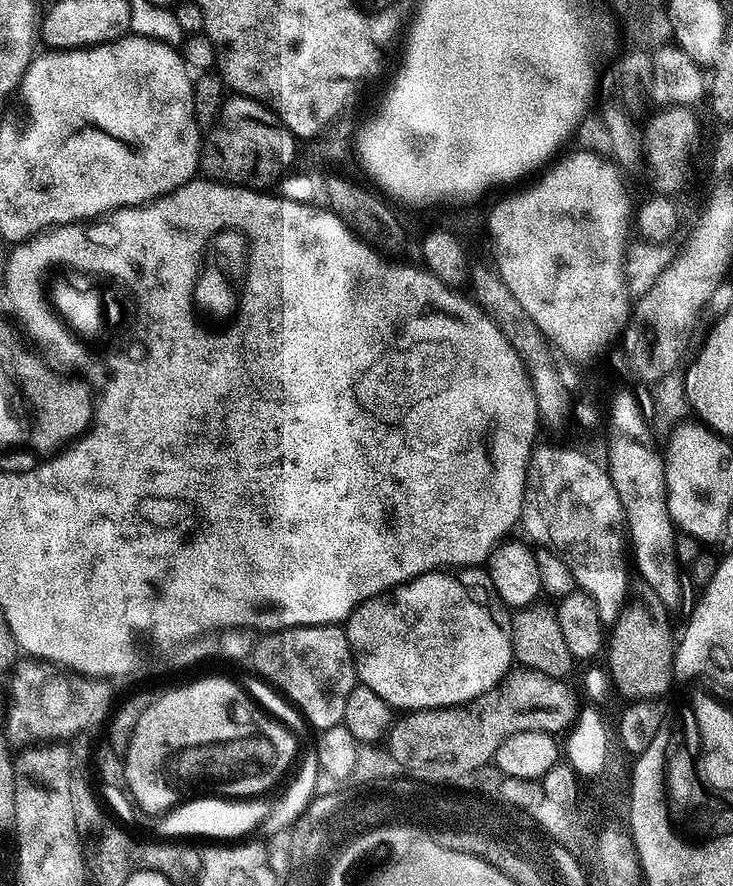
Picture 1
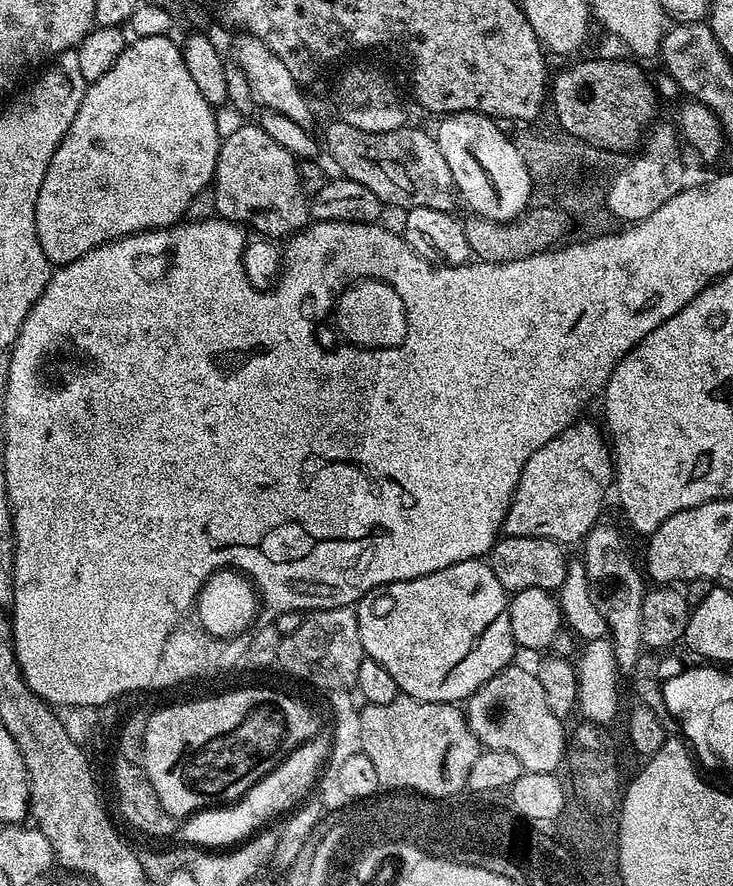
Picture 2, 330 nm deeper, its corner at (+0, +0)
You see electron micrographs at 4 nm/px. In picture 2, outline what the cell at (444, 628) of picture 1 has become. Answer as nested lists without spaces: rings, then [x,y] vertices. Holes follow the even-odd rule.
[[[483,559],[463,560],[454,566],[446,566],[446,570],[438,570],[434,574],[426,574],[422,578],[387,584],[381,588],[374,589],[373,592],[366,593],[355,605],[356,617],[358,618],[358,638],[362,640],[365,657],[378,662],[378,666],[382,666],[390,674],[390,678],[394,680],[403,695],[413,696],[415,700],[425,700],[435,704],[464,702],[467,701],[469,696],[478,691],[487,680],[497,676],[503,668],[509,667],[513,663],[512,655],[518,652],[518,645],[513,640],[512,631],[507,626],[501,627],[501,632],[497,636],[491,636],[488,633],[492,628],[492,624],[498,623],[499,620],[501,623],[502,617],[508,611],[509,599],[509,593],[504,591],[502,582],[498,582],[498,578],[494,578],[494,570],[488,563]]]

